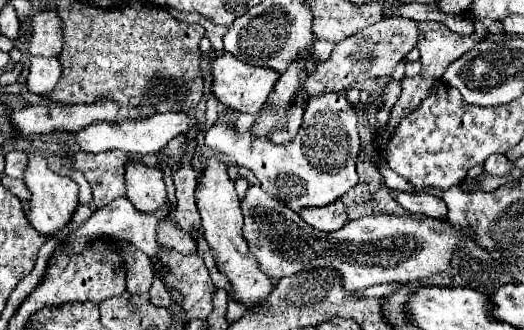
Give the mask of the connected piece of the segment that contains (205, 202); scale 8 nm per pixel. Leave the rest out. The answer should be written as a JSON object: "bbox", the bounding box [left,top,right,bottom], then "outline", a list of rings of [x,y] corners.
{"bbox":[195,157,273,309],"outline":[[[209,157],[205,161],[203,175],[199,177],[199,185],[195,189],[195,203],[201,213],[205,239],[209,243],[217,269],[231,281],[231,289],[237,295],[237,299],[245,303],[249,309],[255,307],[257,303],[269,297],[269,293],[273,291],[273,285],[269,277],[255,265],[255,257],[251,257],[251,251],[247,249],[247,241],[243,241],[243,235],[241,235],[243,213],[239,209],[235,183],[229,179],[227,163],[223,163],[223,159]]]}

